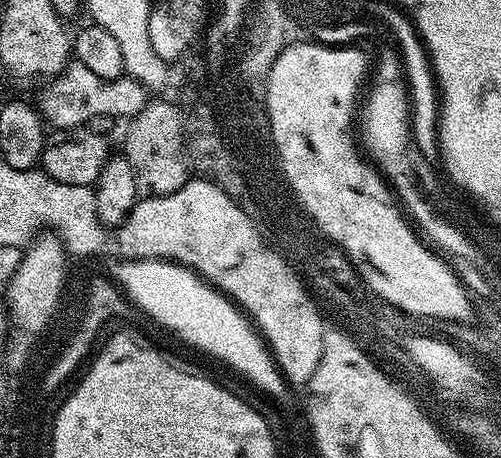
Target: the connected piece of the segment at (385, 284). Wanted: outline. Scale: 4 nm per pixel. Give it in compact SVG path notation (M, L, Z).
M315 41L300 42L282 51L280 63L274 64L272 73L272 124L274 138L280 141L282 162L288 165L288 179L296 182L298 196L313 210L323 230L328 230L328 235L335 236L338 244L343 244L346 252L360 261L369 284L377 285L377 291L386 295L390 305L416 319L440 318L441 323L467 323L471 314L473 317L474 302L460 274L428 251L431 249L394 201L388 183L375 166L365 161L358 149L354 137L354 110L352 114L348 106L356 102L356 93L364 78L364 60L366 54L357 48L337 48Z

